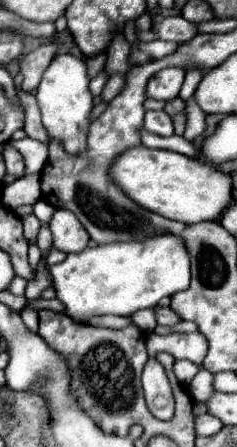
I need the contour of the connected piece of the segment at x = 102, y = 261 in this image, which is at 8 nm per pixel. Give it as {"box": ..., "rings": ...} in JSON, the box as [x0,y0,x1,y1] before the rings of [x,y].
{"box":[50,234,190,322],"rings":[[[158,234],[148,236],[146,240],[98,244],[94,248],[82,250],[80,254],[68,254],[64,262],[50,266],[50,274],[52,284],[56,288],[56,296],[66,304],[66,314],[76,322],[86,322],[90,316],[98,314],[130,316],[136,310],[156,306],[164,296],[172,296],[176,292],[186,290],[190,284],[190,256],[180,236]]]}

